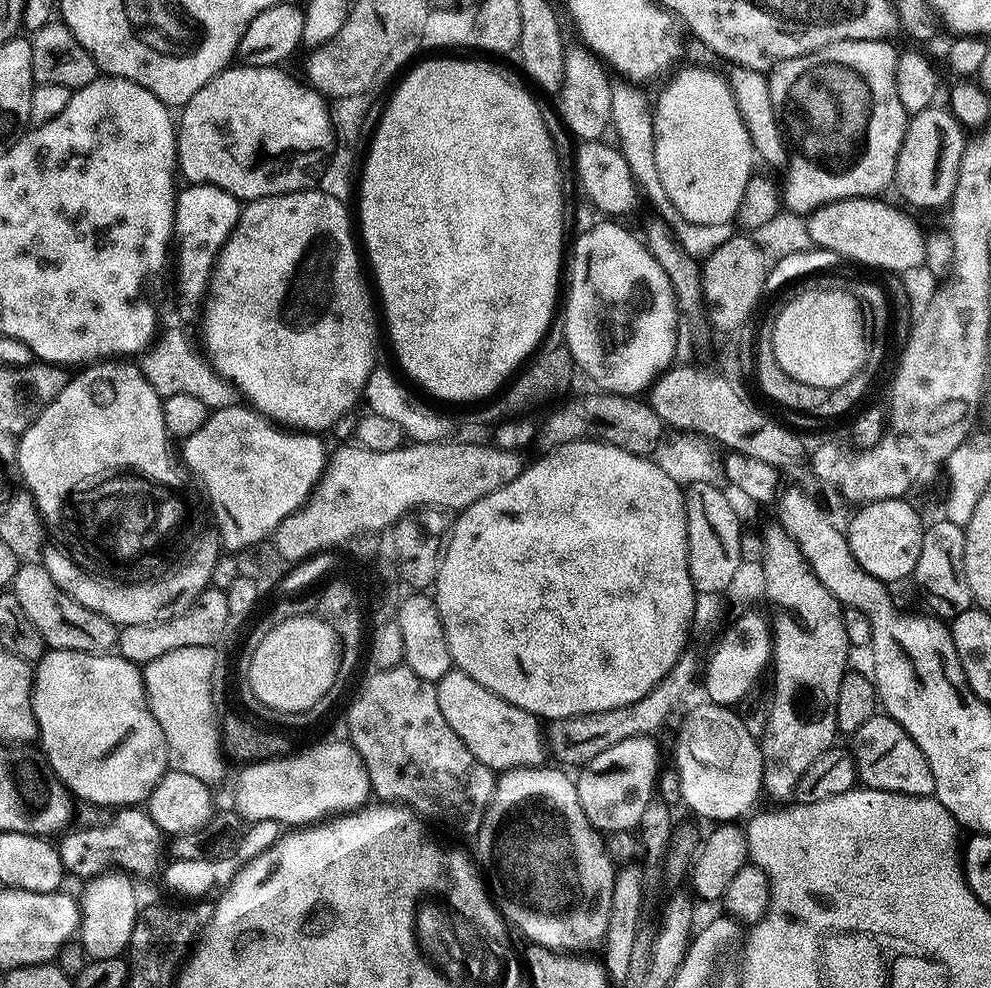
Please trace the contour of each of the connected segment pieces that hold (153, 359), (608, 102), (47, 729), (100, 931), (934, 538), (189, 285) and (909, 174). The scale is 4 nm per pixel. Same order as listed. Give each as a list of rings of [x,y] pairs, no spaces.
[[[170,330],[164,334],[162,332],[160,339],[141,359],[143,359],[142,362],[140,361],[141,372],[155,392],[161,396],[161,399],[175,394],[193,394],[194,398],[201,399],[213,411],[241,403],[242,395],[238,387],[227,377],[221,375],[220,371],[211,363],[210,358],[201,349],[199,351],[195,344],[180,330]]]
[[[582,46],[569,47],[566,51],[566,78],[564,89],[558,93],[560,119],[577,141],[605,139],[612,126],[613,81],[608,81],[605,65]]]
[[[57,648],[45,651],[43,658],[35,661],[32,673],[32,713],[36,719],[38,745],[48,759],[47,767],[77,801],[140,806],[169,771],[166,734],[162,734],[158,718],[154,718],[148,708],[144,675],[124,656]]]
[[[109,870],[87,881],[84,893],[79,893],[80,930],[78,943],[86,950],[89,960],[124,956],[132,942],[138,903],[133,877],[119,870]]]
[[[945,518],[929,523],[924,529],[922,550],[918,553],[918,562],[914,581],[920,587],[924,600],[931,611],[945,621],[952,621],[962,610],[973,607],[970,582],[966,582],[966,538],[964,528]]]
[[[188,184],[177,191],[174,248],[180,253],[174,256],[174,268],[177,268],[174,290],[176,286],[176,292],[186,307],[196,308],[199,304],[201,307],[205,303],[216,259],[238,222],[241,207],[241,201],[213,184]]]
[[[933,106],[921,112],[911,113],[908,129],[902,138],[902,150],[898,150],[898,166],[894,181],[895,191],[900,191],[900,196],[908,204],[916,208],[940,208],[949,203],[956,189],[958,172],[962,162],[962,154],[966,147],[965,129],[959,120],[952,115],[947,107]]]

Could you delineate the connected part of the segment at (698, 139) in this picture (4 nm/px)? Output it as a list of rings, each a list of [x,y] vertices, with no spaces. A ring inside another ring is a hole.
[[[686,68],[679,72],[675,73],[672,85],[661,94],[660,101],[654,104],[654,162],[658,162],[662,186],[682,218],[695,224],[732,224],[737,219],[747,183],[754,175],[752,160],[755,161],[757,155],[752,149],[752,139],[736,105],[731,83],[725,77],[723,80],[712,68]]]

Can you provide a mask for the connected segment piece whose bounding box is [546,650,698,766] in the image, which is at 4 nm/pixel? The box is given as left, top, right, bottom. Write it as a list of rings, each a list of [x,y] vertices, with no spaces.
[[[686,650],[680,655],[678,662],[674,662],[670,671],[647,694],[638,698],[638,702],[630,702],[630,706],[618,706],[614,710],[602,710],[551,721],[546,730],[551,751],[552,748],[556,751],[561,765],[587,766],[594,758],[598,758],[598,754],[610,750],[610,746],[618,746],[618,742],[626,742],[626,738],[652,736],[675,714],[676,707],[683,702],[684,695],[691,690],[695,680],[697,683],[696,656],[692,650]]]

